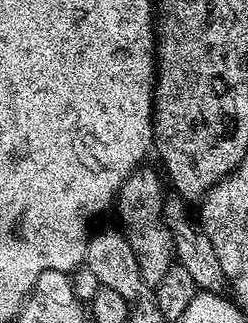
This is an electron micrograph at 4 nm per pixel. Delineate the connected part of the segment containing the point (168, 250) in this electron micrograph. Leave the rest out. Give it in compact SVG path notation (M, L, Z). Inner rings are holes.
M145 167L136 168L123 182L115 197L115 209L117 208L117 216L121 219L120 231L125 233L131 251L135 254L135 262L139 262L139 274L143 274L143 282L155 285L162 281L164 274L171 269L175 257L173 235L165 224L167 188L163 183L162 173L156 167Z

